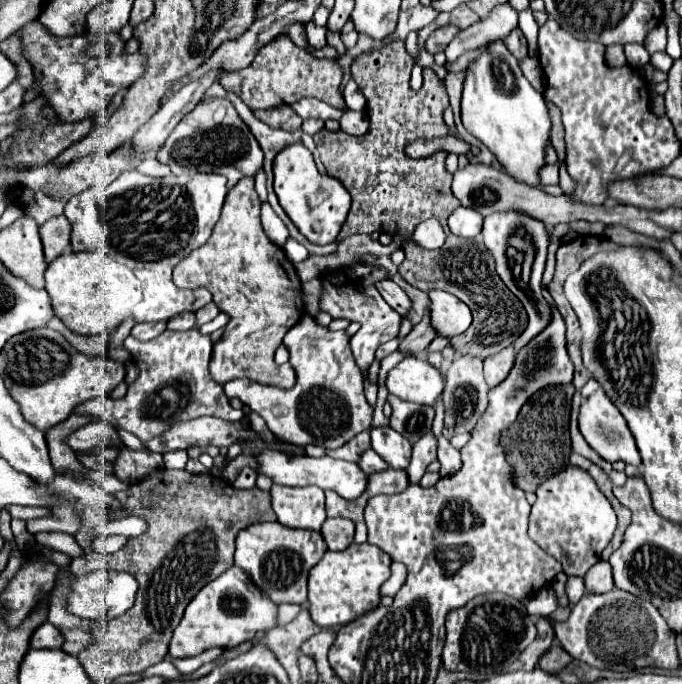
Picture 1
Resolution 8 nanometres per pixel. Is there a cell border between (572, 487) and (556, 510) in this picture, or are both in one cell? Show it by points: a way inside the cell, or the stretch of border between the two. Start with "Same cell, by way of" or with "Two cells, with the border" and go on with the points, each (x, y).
Same cell, by way of (563, 496)

